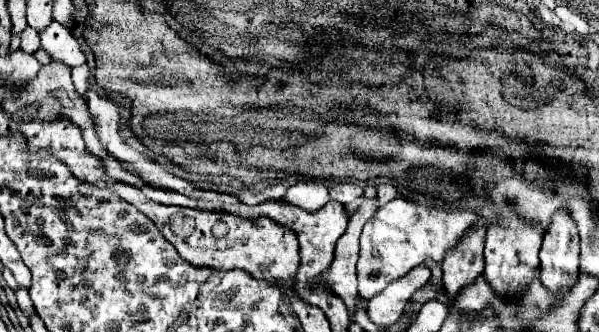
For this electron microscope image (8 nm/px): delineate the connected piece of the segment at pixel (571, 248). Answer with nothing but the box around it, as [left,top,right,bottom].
[539,208,579,292]

